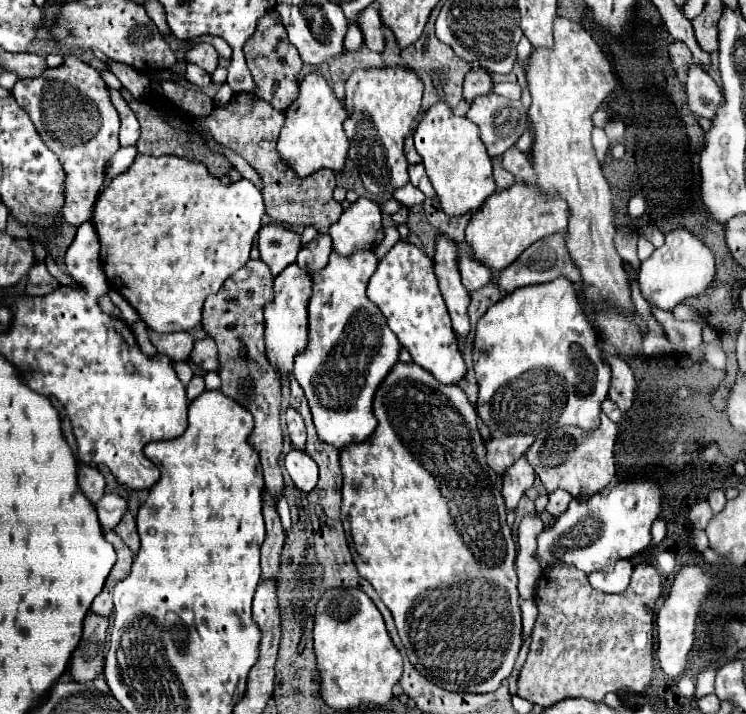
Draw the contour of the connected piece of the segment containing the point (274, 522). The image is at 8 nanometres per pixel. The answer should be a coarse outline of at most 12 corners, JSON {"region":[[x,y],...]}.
{"region":[[262,495],[266,539],[262,579],[276,579],[284,529],[270,495]]}

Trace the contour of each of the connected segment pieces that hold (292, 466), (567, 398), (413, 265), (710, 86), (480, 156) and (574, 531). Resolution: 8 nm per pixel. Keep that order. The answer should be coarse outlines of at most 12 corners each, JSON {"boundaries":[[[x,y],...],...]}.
{"boundaries":[[[290,449],[286,471],[300,491],[316,487],[318,467],[306,451]],[[568,279],[476,325],[476,413],[504,473],[598,427],[610,369]],[[398,241],[368,297],[412,361],[466,375],[432,259]],[[698,65],[686,73],[686,95],[696,117],[714,119],[724,103],[716,81]],[[430,107],[414,145],[448,215],[494,191],[480,129]],[[618,481],[572,501],[536,559],[612,571],[650,545],[660,487]]]}

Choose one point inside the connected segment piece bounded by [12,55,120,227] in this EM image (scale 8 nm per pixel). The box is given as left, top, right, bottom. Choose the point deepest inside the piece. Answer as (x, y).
(70, 106)

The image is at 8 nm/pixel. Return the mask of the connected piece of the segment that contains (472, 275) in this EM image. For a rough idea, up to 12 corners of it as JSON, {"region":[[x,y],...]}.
{"region":[[460,255],[462,283],[470,293],[492,279],[484,265]]}

